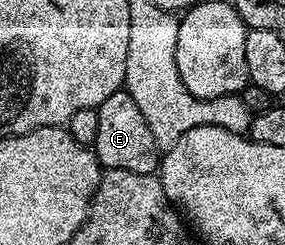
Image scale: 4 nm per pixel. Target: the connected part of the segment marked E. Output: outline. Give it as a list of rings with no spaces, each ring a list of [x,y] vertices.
[[[126,89],[117,90],[104,104],[97,106],[100,125],[96,131],[96,140],[92,147],[94,155],[106,170],[123,170],[124,172],[140,172],[153,174],[160,166],[160,151],[152,136],[152,128],[148,128],[140,108],[136,108],[136,100]]]

